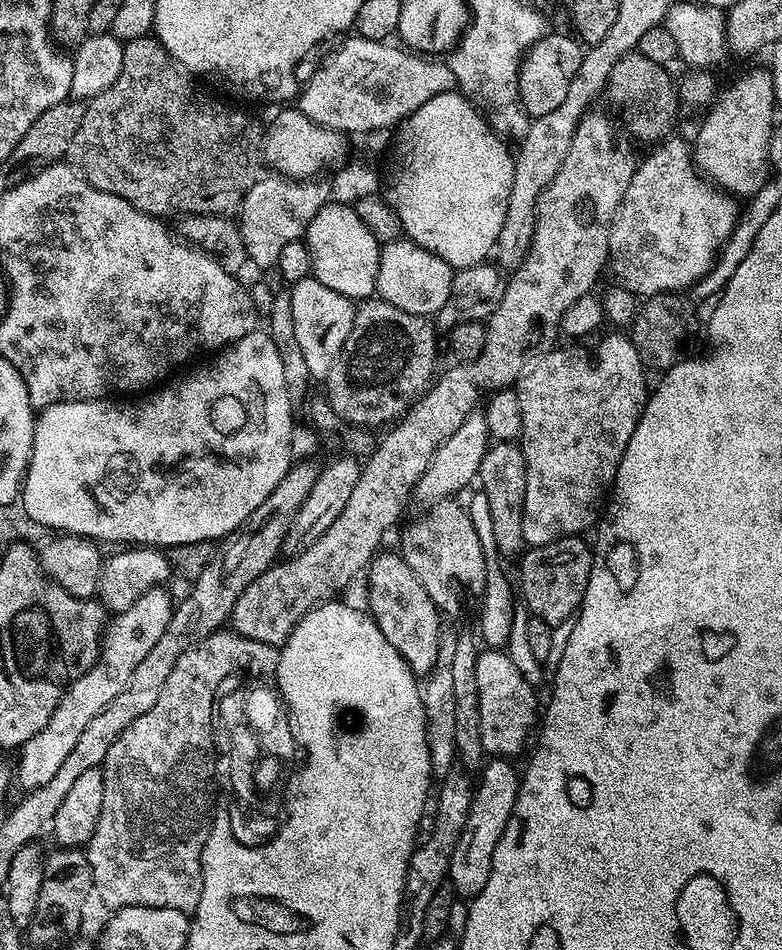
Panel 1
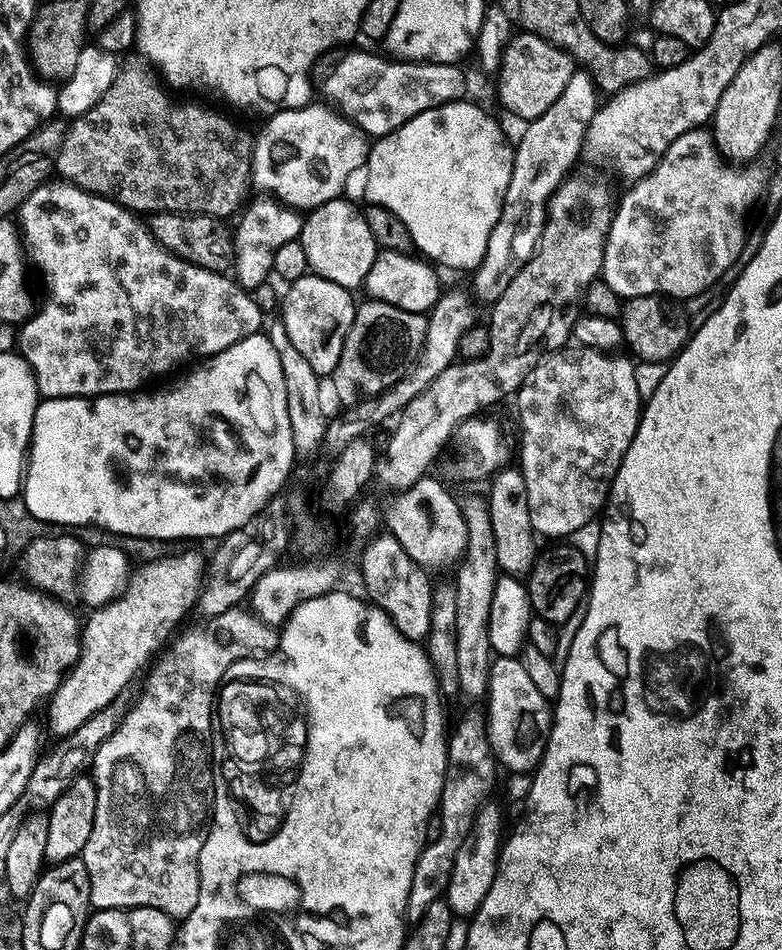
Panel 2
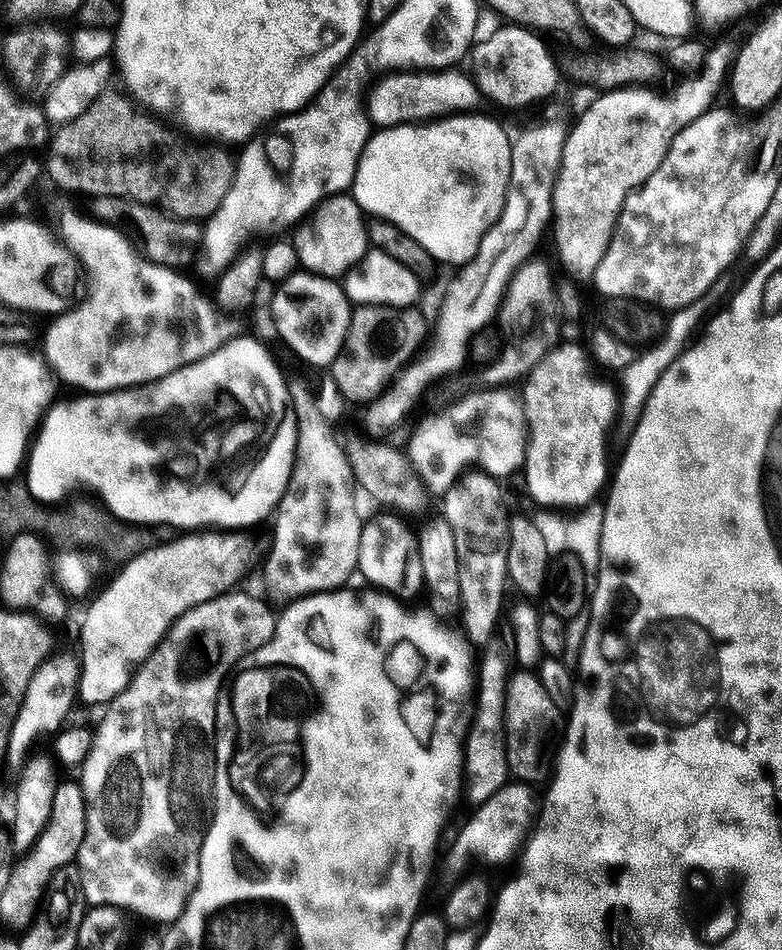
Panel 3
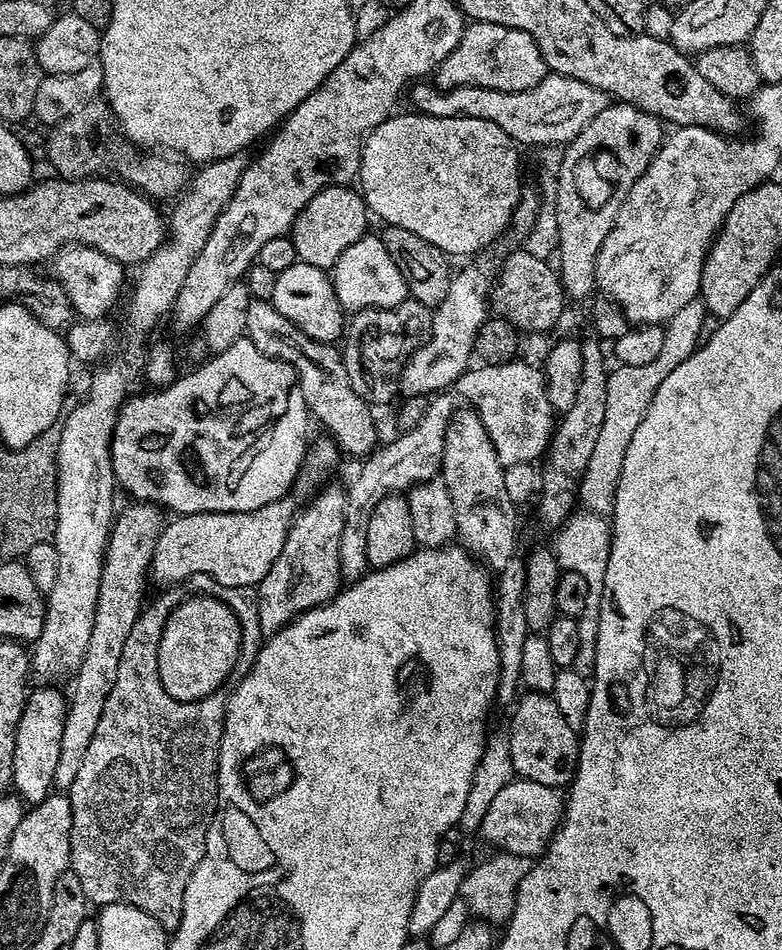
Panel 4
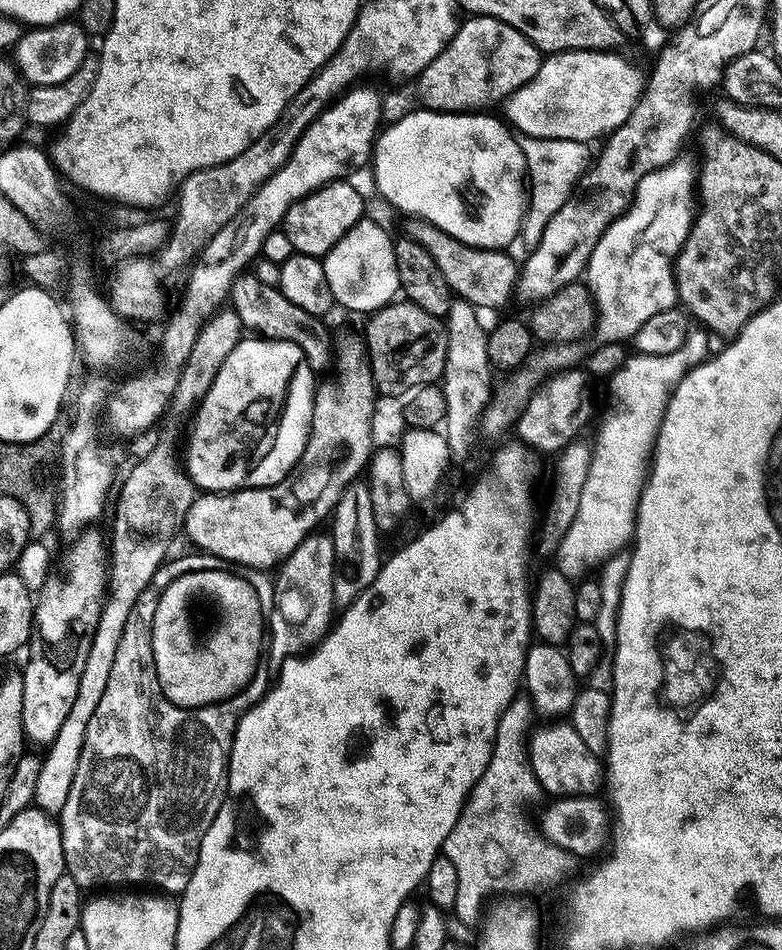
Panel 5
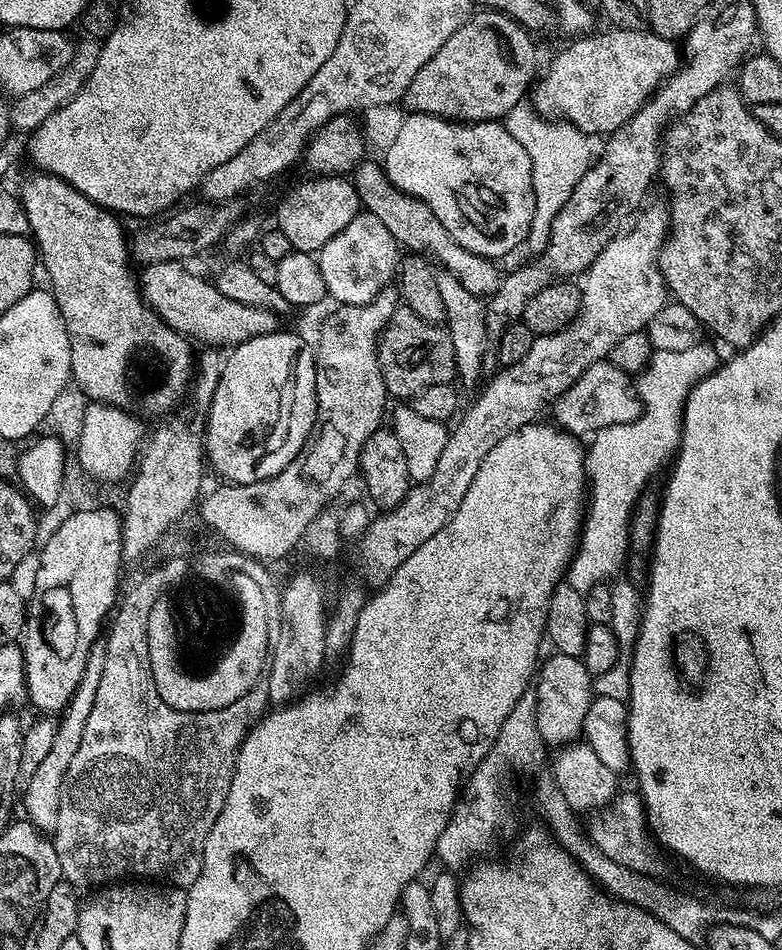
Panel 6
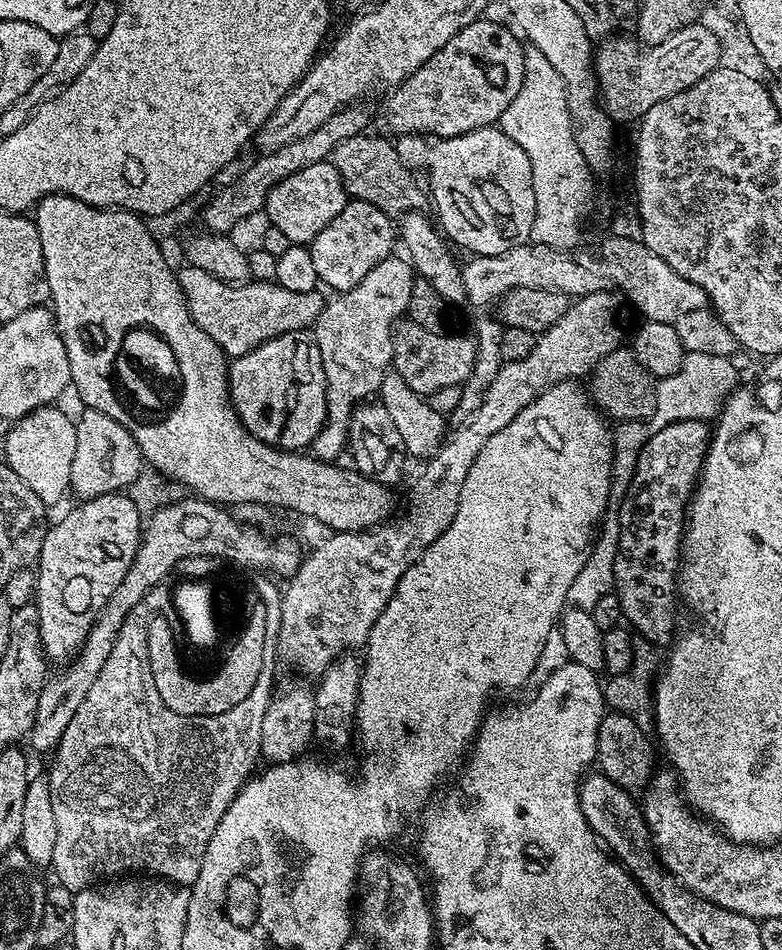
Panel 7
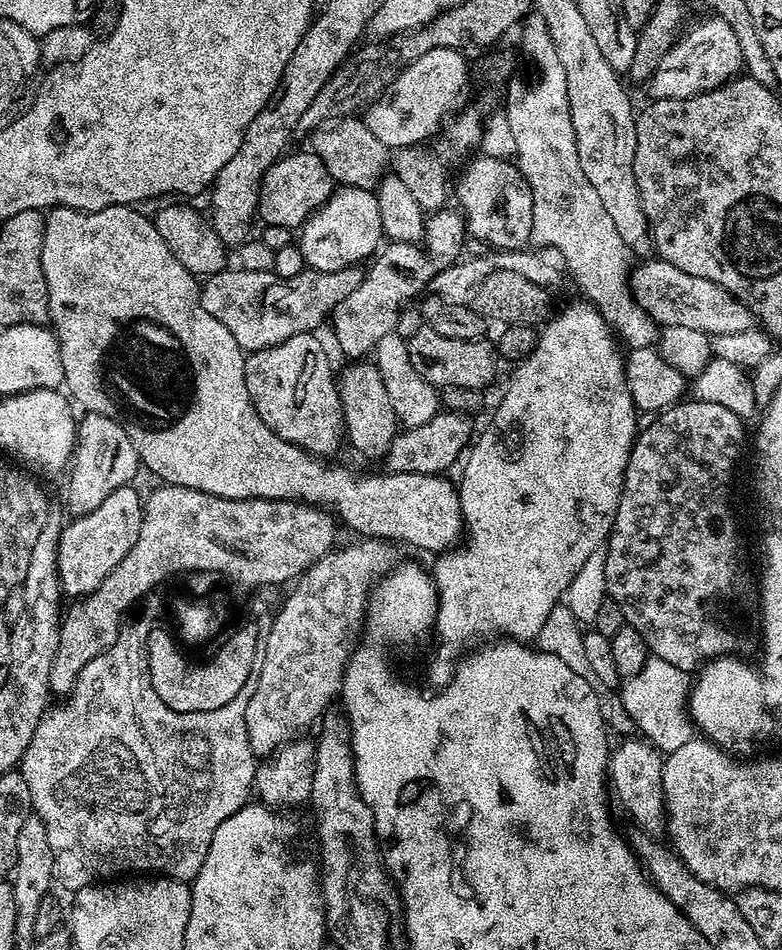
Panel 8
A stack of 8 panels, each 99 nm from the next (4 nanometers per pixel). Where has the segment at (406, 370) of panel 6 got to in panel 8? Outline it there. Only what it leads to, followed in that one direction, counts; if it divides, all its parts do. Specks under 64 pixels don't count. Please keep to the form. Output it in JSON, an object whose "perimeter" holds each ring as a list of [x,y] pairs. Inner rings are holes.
{"perimeter":[[[420,326],[413,336],[407,337],[410,363],[414,370],[426,378],[438,390],[450,386],[466,386],[484,390],[484,387],[496,376],[496,364],[498,365],[498,353],[493,341],[488,338],[479,340],[459,340],[458,338],[442,338],[438,330]]]}

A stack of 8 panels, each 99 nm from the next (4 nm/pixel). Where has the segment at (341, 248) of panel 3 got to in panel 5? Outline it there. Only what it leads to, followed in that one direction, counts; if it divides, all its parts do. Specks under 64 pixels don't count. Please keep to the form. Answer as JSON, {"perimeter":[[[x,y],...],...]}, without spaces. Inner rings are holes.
{"perimeter":[[[347,179],[334,180],[331,184],[323,184],[316,192],[303,196],[286,210],[282,230],[286,238],[294,246],[294,253],[302,256],[322,258],[346,234],[346,230],[353,228],[365,215],[364,196],[348,184]]]}

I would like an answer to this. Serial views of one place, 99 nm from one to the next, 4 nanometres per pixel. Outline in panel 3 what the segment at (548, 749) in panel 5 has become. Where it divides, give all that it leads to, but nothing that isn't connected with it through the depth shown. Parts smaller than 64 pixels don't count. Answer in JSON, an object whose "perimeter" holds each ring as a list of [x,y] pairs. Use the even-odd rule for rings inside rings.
{"perimeter":[[[532,670],[513,671],[508,680],[506,710],[504,711],[504,741],[509,773],[517,781],[533,782],[544,768],[544,735],[556,728],[556,703],[546,694],[539,675]]]}

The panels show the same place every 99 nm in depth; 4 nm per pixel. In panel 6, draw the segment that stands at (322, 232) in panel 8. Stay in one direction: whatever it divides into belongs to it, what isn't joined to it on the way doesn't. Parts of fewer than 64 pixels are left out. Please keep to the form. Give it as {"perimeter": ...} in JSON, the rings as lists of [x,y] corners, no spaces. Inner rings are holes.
{"perimeter":[[[361,210],[339,234],[334,234],[318,253],[322,278],[331,299],[341,304],[369,304],[380,291],[393,283],[398,272],[398,245],[396,239],[374,218],[374,214]]]}

